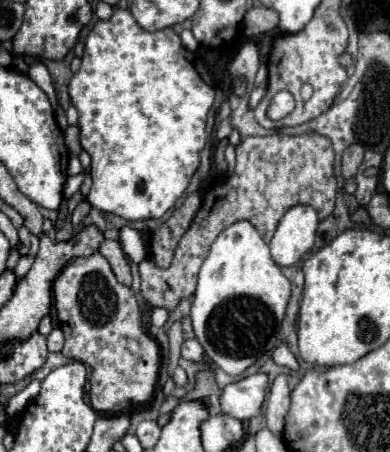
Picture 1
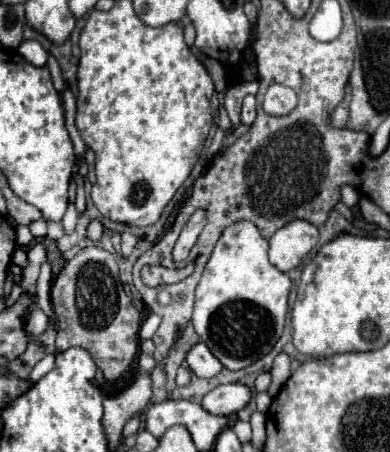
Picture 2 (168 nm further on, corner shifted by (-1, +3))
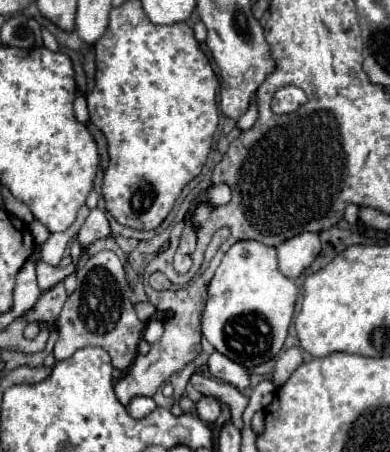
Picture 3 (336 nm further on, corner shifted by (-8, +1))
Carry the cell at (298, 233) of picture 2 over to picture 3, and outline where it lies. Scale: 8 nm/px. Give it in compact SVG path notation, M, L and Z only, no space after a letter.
M300 233L288 241L284 241L278 251L278 263L282 275L288 279L298 279L318 257L322 245L318 233Z

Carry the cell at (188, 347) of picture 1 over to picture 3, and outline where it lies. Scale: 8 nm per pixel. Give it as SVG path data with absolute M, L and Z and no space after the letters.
M214 351L214 353L210 355L210 359L208 359L208 369L210 369L210 373L212 373L216 379L234 385L234 387L240 389L240 391L244 391L244 389L250 387L250 375L248 375L246 367L240 367L240 363L230 361L226 355L222 355L222 353L218 353L218 351Z

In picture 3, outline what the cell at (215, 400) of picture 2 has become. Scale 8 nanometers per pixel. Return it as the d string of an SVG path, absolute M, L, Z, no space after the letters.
M202 397L200 401L196 401L196 415L204 423L214 423L220 415L220 403L214 397Z

